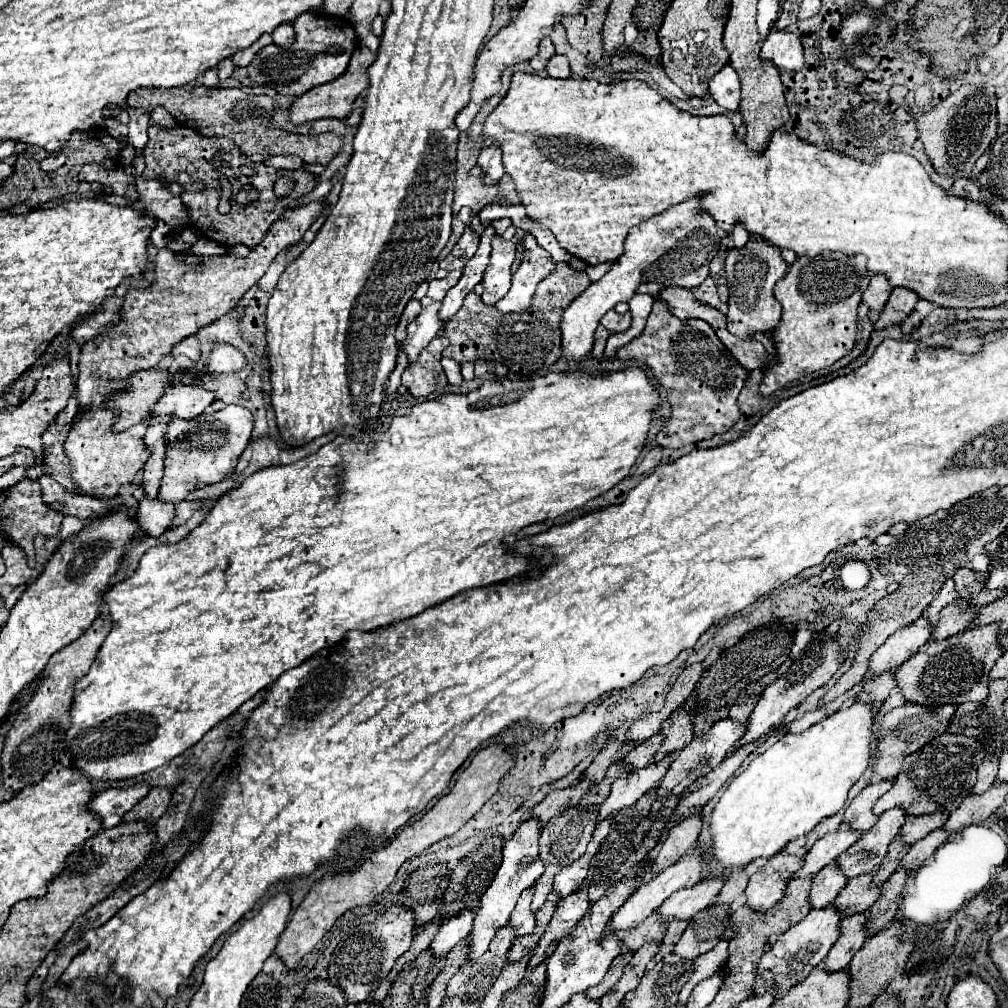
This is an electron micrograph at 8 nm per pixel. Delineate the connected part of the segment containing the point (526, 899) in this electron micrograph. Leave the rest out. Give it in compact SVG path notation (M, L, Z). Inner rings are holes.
M525 889L509 917L509 925L515 929L515 937L531 935L535 929L535 913L529 909L531 895L533 895L533 889Z

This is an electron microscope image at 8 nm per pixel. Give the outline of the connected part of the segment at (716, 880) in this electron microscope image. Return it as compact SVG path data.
M709 877L689 889L679 889L675 895L663 901L663 905L655 911L661 919L667 921L689 921L699 911L707 909L717 893L723 887L723 877Z

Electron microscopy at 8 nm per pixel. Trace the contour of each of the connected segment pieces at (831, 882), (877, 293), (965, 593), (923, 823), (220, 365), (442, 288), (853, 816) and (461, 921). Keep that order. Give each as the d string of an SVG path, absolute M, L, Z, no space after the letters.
M835 863L815 873L813 883L811 883L811 893L809 893L811 909L829 907L845 883L847 883L847 877L837 869Z
M875 275L871 279L871 285L867 287L867 291L863 293L863 303L871 311L881 311L883 309L881 303L885 303L889 299L891 291L893 291L893 287L889 285L889 281L885 277L881 277L881 275Z
M965 567L957 569L953 573L953 581L955 581L955 591L959 593L959 599L967 601L967 605L971 605L971 607L983 607L983 605L995 601L997 597L1003 597L1005 591L985 589L985 577L987 577L987 573L975 573Z
M935 813L935 815L923 815L923 817L907 817L899 837L903 839L903 845L913 845L915 841L923 839L937 827L941 827L947 821L947 813Z
M223 341L213 343L207 359L207 373L229 375L229 373L239 373L245 367L247 367L247 359L243 351Z
M451 271L445 279L433 279L433 281L429 281L427 297L433 299L433 301L441 301L445 297L445 293L457 283L459 277L461 277L461 271Z
M875 781L871 785L867 785L853 801L851 805L845 809L845 815L843 815L843 823L849 823L851 827L855 827L859 833L871 829L877 821L877 817L871 813L875 801L887 793L891 789L891 783L893 781Z
M463 909L461 917L457 915L455 919L443 923L443 925L439 927L439 931L437 931L437 935L435 935L431 947L429 947L429 949L431 949L431 955L437 957L437 959L447 957L447 953L449 953L461 939L465 939L465 937L469 935L471 923L473 923L473 915L475 915L475 913L473 913L471 909Z

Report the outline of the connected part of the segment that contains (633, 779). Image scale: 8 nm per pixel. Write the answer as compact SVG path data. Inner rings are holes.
M673 755L657 765L647 765L643 769L623 773L613 785L609 797L603 801L603 805L597 811L597 823L605 821L607 817L613 817L619 813L619 809L625 809L627 805L633 805L639 797L643 797L649 789L657 785L657 781L665 775L669 763L673 761Z

